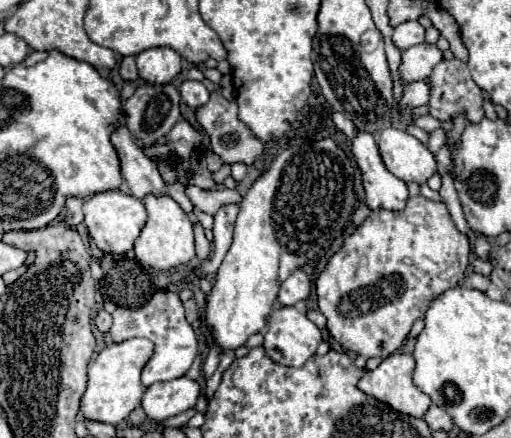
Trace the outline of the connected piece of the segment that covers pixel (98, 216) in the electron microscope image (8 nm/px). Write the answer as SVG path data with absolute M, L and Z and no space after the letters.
M118 190L98 192L90 198L86 198L82 210L84 210L84 224L86 224L94 244L102 252L110 252L110 254L124 254L124 252L132 250L134 242L140 236L140 230L144 228L144 222L146 222L146 208L144 208L142 200L138 200L130 194L122 194Z

